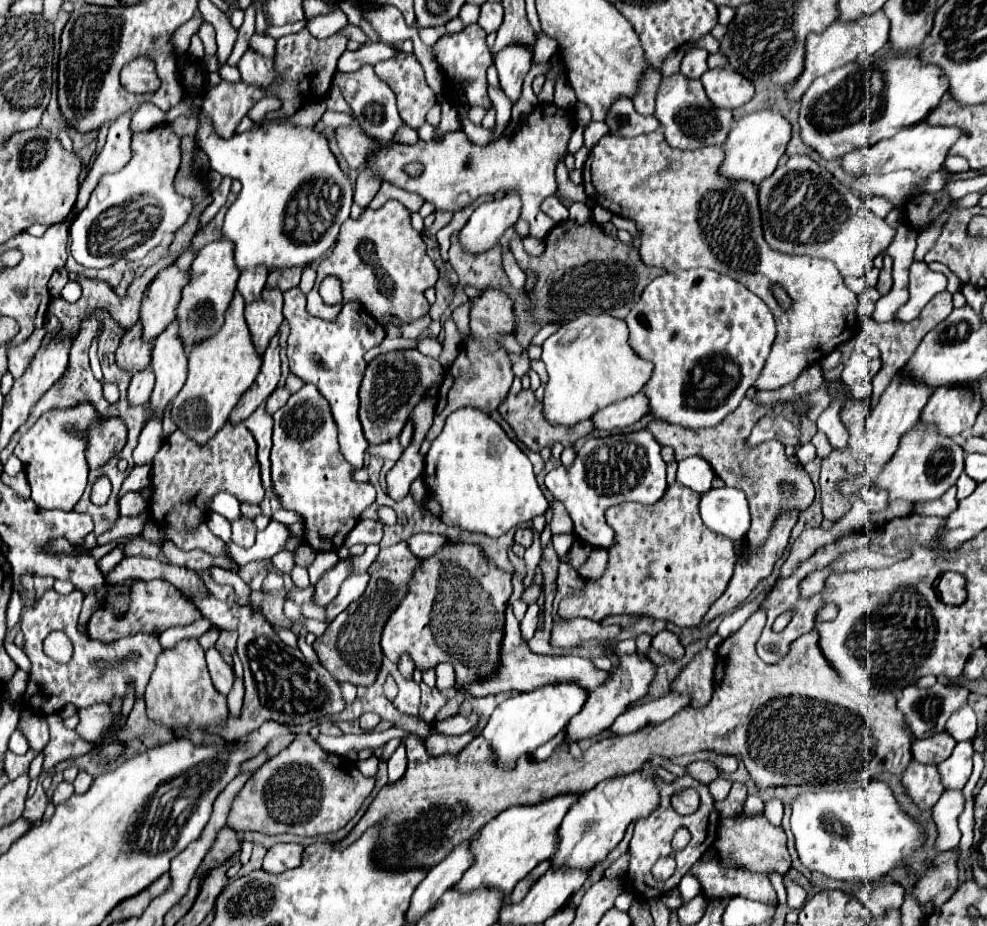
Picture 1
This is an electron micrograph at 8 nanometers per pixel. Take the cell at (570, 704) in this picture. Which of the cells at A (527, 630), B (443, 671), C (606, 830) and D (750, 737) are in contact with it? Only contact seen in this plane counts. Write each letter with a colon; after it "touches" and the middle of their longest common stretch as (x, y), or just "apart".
A: apart
B: apart
C: apart
D: touches (493, 755)

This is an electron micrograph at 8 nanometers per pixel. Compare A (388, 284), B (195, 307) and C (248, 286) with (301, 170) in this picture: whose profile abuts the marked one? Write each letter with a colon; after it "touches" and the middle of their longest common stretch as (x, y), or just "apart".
A: touches (336, 239)
B: touches (233, 252)
C: touches (255, 267)

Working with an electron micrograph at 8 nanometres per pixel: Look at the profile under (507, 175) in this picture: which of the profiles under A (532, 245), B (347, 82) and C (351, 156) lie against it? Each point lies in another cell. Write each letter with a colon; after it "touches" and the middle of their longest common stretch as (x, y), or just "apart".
A: touches (535, 237)
B: touches (383, 142)
C: touches (367, 154)

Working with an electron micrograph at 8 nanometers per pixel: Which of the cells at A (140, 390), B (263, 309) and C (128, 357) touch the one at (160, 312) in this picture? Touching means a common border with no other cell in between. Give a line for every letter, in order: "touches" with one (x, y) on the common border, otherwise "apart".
A: apart
B: apart
C: touches (141, 333)

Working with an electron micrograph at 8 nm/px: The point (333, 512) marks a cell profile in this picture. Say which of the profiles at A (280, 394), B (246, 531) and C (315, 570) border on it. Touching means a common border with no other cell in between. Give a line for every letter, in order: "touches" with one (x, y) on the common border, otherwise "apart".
A: touches (282, 406)
B: apart
C: touches (326, 551)

